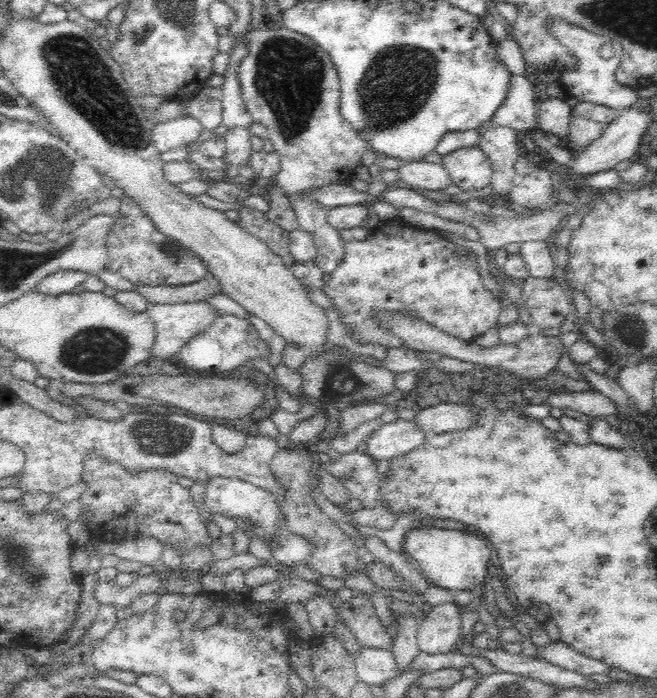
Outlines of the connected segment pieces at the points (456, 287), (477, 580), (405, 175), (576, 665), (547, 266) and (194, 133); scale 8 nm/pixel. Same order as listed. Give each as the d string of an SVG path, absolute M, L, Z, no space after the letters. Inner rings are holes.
M399 216L380 221L364 240L345 243L345 255L340 266L328 275L323 292L333 302L346 329L352 329L354 341L367 345L380 345L387 350L402 346L402 343L377 329L374 316L378 312L392 314L413 314L456 339L472 342L491 328L497 326L505 299L502 294L489 291L482 285L476 256L469 249L454 244L446 234L437 230L424 230Z
M426 527L410 529L403 540L404 552L420 565L425 579L451 592L482 588L488 573L490 547L484 537L455 529Z
M412 161L397 169L399 179L410 189L444 190L452 184L442 162Z
M551 642L545 647L540 647L537 650L538 659L551 662L556 666L561 666L566 670L579 672L584 676L590 674L607 674L612 668L601 660L594 660L588 656L584 656L576 652L571 646L562 642Z
M528 240L528 242L520 244L519 255L529 267L530 274L554 274L553 246L552 241L545 240Z
M186 115L154 125L151 133L153 144L161 154L194 143L202 131L202 123Z

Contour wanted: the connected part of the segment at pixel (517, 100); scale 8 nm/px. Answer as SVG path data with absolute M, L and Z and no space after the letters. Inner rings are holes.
M527 74L512 76L508 94L490 121L496 126L508 127L517 132L532 131L537 122L538 102L533 79Z

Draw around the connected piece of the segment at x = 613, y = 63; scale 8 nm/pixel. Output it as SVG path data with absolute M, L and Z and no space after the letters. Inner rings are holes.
M559 18L550 21L549 26L550 35L563 47L566 47L571 56L577 58L576 68L565 68L561 72L559 81L573 97L578 99L578 102L597 104L612 109L628 108L629 106L637 106L640 103L636 89L624 87L616 82L615 72L620 64L623 51L619 42L609 40L606 36L602 36L597 32L586 30L565 20L559 20ZM609 42L613 48L613 56L606 59L600 55L600 47Z

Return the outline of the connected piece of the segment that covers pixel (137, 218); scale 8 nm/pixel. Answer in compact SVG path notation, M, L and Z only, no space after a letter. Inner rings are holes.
M122 197L120 202L119 215L114 221L106 242L105 268L119 272L126 280L136 285L155 287L192 284L208 274L204 261L158 232L133 199Z

